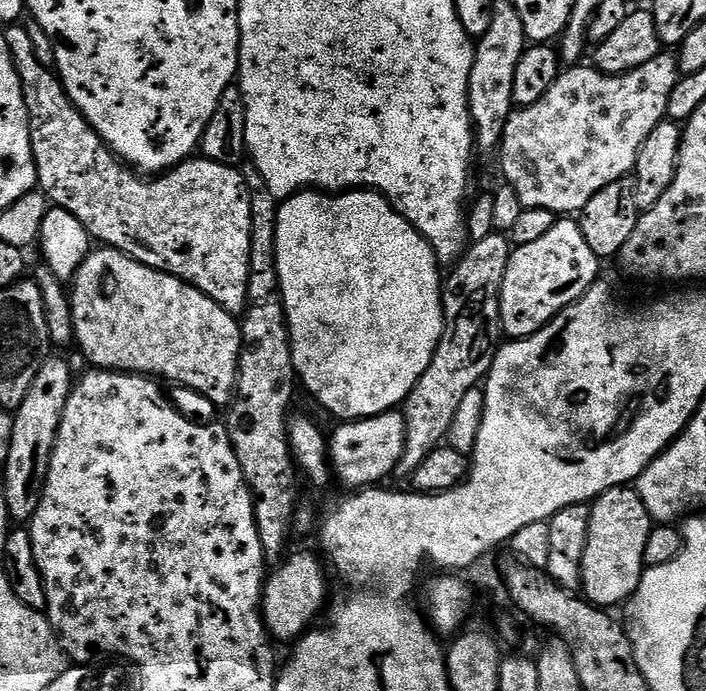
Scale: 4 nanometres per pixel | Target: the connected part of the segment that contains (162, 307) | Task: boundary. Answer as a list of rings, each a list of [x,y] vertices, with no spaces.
[[[100,246],[88,253],[86,262],[82,262],[78,274],[71,281],[70,299],[72,301],[74,330],[76,331],[75,343],[80,344],[85,358],[92,363],[89,365],[93,369],[106,372],[131,372],[141,376],[159,378],[161,381],[173,380],[174,383],[185,384],[190,391],[205,396],[212,404],[231,405],[236,395],[236,379],[240,373],[240,320],[233,313],[227,312],[222,306],[218,306],[218,302],[214,302],[209,296],[199,292],[192,284],[187,284],[186,281],[178,279],[177,276],[154,270],[137,260],[131,260],[125,252],[120,252],[117,248]]]

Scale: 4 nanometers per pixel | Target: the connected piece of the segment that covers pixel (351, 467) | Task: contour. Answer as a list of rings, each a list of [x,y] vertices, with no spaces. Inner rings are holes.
[[[403,411],[384,412],[381,416],[369,416],[367,420],[353,420],[339,425],[336,433],[331,433],[328,441],[330,468],[348,490],[363,490],[379,485],[390,472],[395,473],[400,467],[400,459],[406,446],[406,422]]]

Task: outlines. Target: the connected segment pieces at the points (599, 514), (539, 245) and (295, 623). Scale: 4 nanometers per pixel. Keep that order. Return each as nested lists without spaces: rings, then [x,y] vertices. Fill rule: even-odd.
[[[635,487],[611,488],[596,497],[590,514],[590,534],[582,554],[583,599],[597,608],[612,610],[615,604],[627,605],[635,597],[646,571],[646,538],[650,538],[653,527],[652,516]]]
[[[560,218],[557,219],[556,224],[552,227],[547,234],[538,238],[534,242],[526,242],[526,246],[521,248],[513,247],[512,257],[508,259],[508,265],[506,266],[506,274],[504,275],[504,281],[502,282],[502,290],[500,291],[500,327],[503,335],[508,338],[523,338],[526,336],[532,336],[539,330],[539,328],[545,328],[555,316],[560,315],[564,309],[569,308],[576,300],[581,300],[589,288],[593,284],[597,283],[598,277],[596,276],[600,272],[600,264],[602,264],[601,257],[594,254],[594,250],[590,250],[590,245],[586,243],[586,238],[582,238],[582,230],[579,223],[572,218]]]
[[[304,552],[301,556],[289,555],[275,569],[276,572],[264,581],[264,627],[273,641],[289,640],[295,642],[317,623],[320,611],[324,608],[324,599],[328,596],[328,580],[324,577],[325,565],[319,555],[311,556]]]

